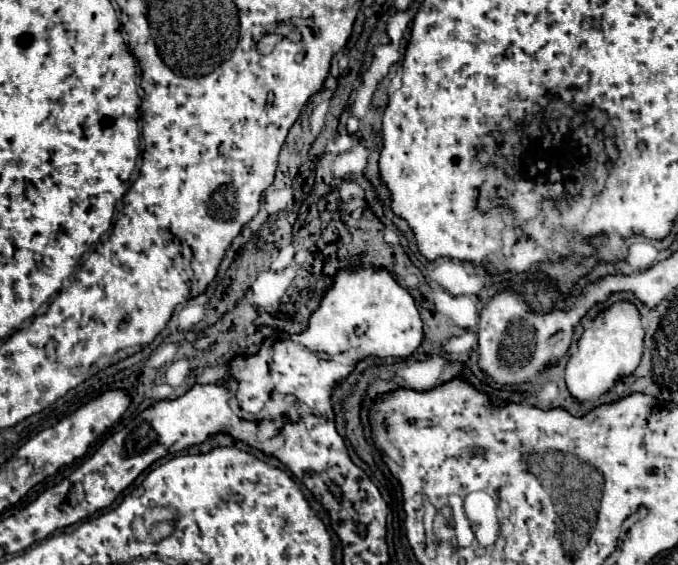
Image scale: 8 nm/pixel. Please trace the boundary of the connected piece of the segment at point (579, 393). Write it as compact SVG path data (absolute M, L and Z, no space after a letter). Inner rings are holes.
M629 302L611 304L603 314L599 314L593 322L595 326L585 328L577 352L569 358L565 370L565 382L575 398L575 402L591 402L603 394L607 394L621 378L633 374L633 370L641 362L643 354L643 326L639 312Z

